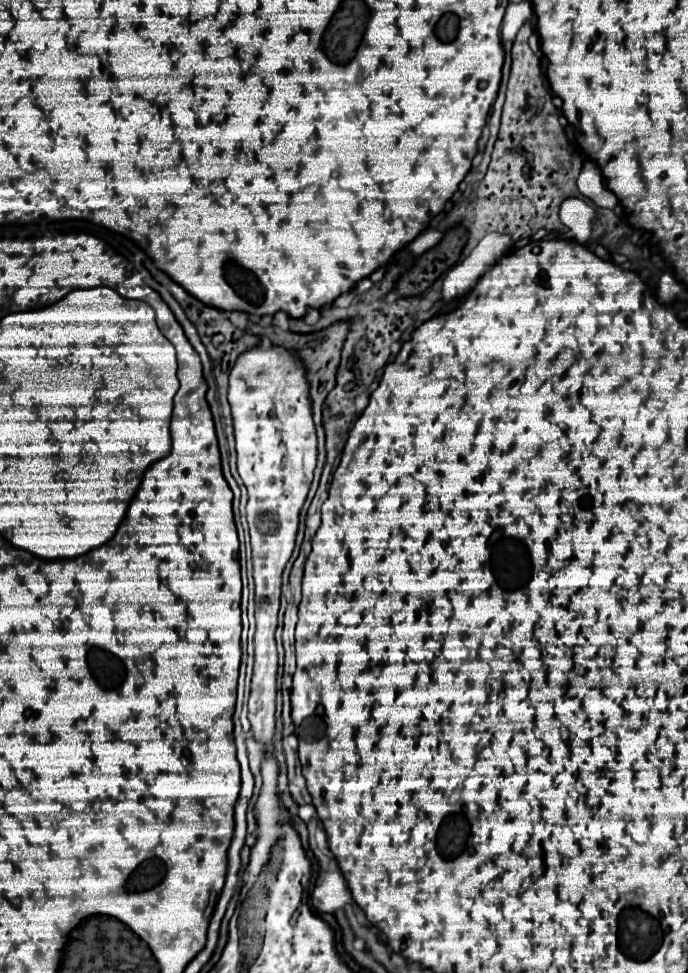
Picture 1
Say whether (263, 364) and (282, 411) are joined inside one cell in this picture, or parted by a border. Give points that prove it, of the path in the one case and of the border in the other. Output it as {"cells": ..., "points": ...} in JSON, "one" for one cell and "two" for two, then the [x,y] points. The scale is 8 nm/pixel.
{"cells":"one","points":[[280,387]]}

